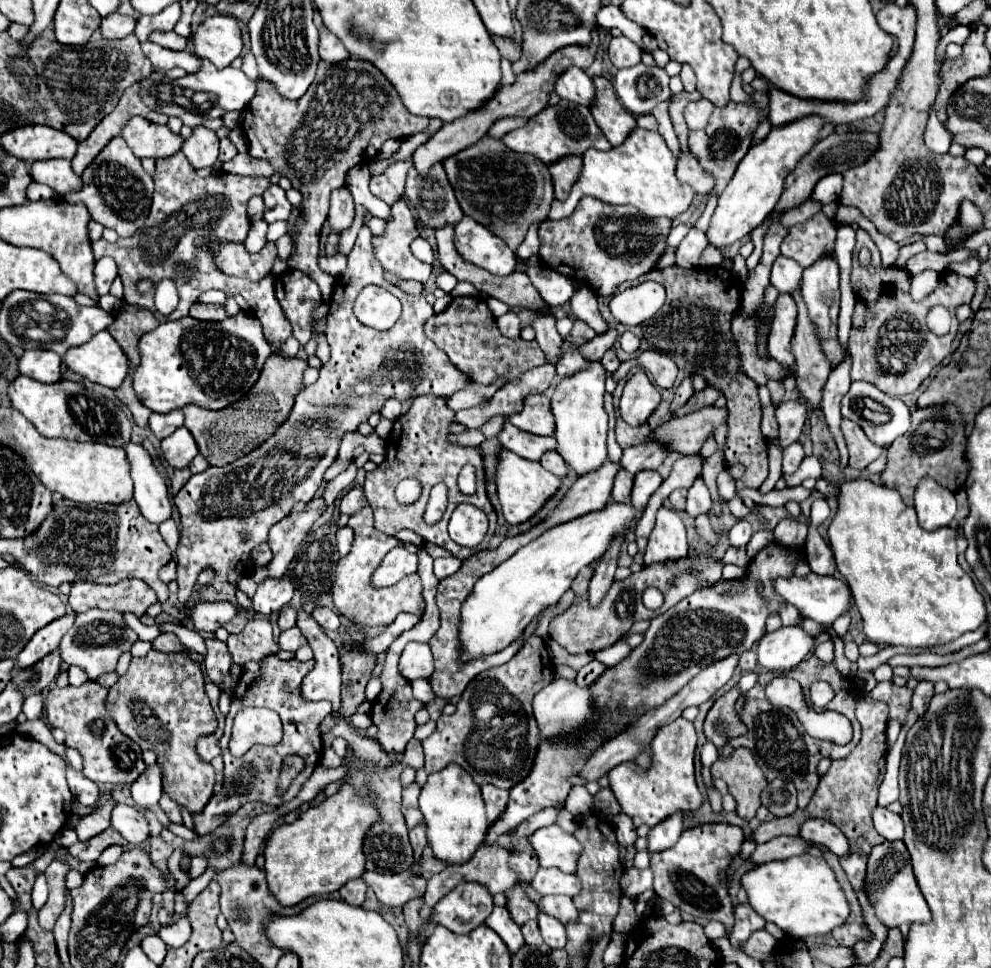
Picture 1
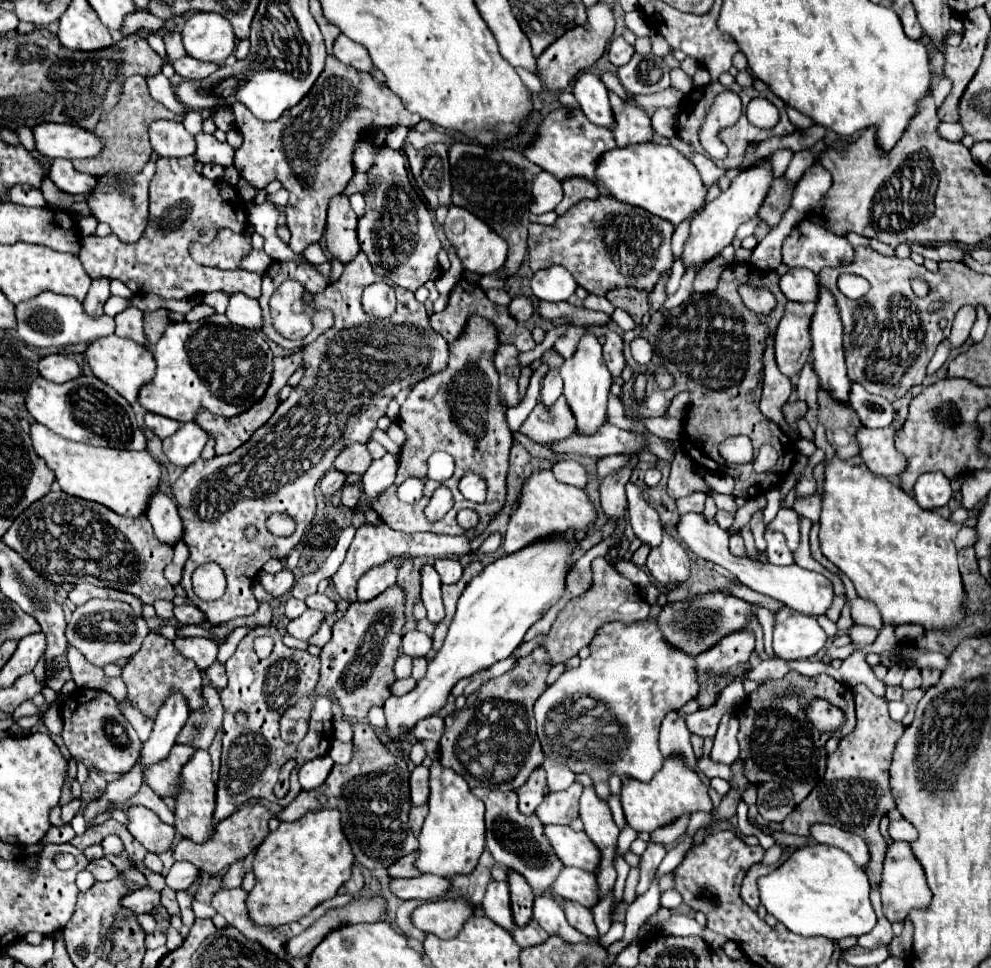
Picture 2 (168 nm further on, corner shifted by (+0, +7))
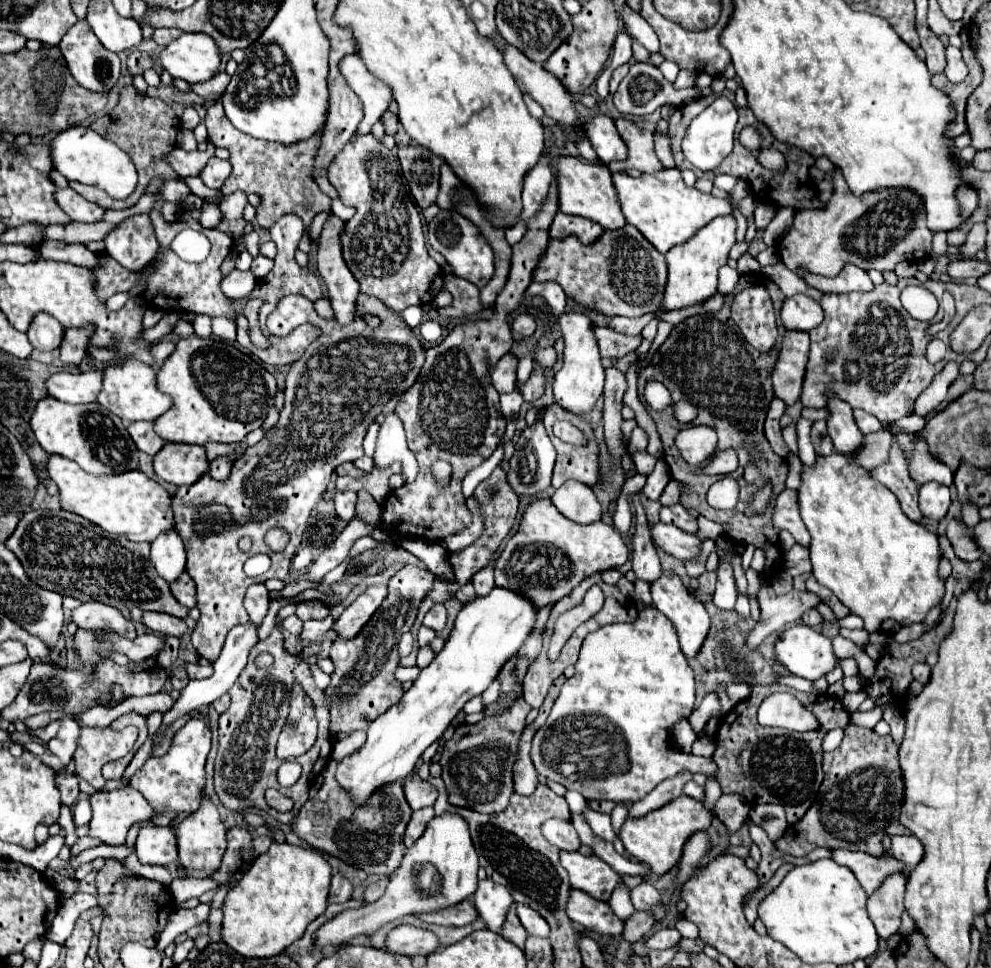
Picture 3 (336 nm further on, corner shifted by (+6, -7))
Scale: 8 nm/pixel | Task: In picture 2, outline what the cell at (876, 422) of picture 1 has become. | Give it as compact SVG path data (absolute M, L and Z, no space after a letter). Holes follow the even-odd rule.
M861 384L851 386L849 406L859 414L861 424L867 428L885 428L895 416L895 408L887 398L869 394Z

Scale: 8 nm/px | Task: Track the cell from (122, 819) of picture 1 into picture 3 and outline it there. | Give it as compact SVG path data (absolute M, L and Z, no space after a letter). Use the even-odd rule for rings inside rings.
M145 826L141 828L137 836L137 848L139 860L143 864L159 864L167 866L177 860L177 842L173 838L173 826L157 828L157 826Z

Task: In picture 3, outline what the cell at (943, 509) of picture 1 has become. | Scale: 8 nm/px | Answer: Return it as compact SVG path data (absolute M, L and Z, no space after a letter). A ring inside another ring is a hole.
M927 482L919 488L919 508L925 518L931 520L941 520L951 504L949 488L939 484L939 482Z

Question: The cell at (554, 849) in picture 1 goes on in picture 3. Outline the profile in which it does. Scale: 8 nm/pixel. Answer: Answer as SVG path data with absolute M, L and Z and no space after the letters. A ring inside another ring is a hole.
M561 852L561 864L569 872L571 886L607 902L613 890L623 882L621 876L601 858L583 856L579 852Z

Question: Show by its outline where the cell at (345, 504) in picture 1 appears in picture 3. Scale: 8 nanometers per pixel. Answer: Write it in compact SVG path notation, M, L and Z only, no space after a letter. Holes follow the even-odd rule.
M351 490L335 492L335 510L337 510L337 516L341 520L351 520L353 518L355 502L357 502L357 492L351 492Z

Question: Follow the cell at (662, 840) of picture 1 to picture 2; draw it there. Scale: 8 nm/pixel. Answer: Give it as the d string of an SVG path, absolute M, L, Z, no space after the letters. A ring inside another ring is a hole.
M653 840L647 842L647 850L641 854L641 862L639 862L641 880L639 880L639 886L637 886L637 896L643 894L649 888L649 882L653 880L655 870L661 864L661 860L665 858L665 854L667 854L667 850L665 850L663 844L657 844Z

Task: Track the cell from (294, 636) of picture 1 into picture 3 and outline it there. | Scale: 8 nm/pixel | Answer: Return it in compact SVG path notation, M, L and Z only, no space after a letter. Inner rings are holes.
M329 614L327 618L323 618L323 620L309 620L309 622L305 622L303 624L303 632L301 632L301 638L307 638L307 640L317 640L317 638L321 638L325 632L329 632L331 630L331 626L333 626L333 616Z

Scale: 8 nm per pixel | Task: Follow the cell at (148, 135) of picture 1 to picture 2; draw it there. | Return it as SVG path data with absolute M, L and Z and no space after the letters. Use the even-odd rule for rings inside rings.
M157 120L149 126L151 146L159 156L183 158L195 152L193 136L175 120Z

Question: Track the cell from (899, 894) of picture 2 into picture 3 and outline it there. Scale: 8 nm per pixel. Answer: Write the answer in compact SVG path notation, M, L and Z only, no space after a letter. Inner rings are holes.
M893 874L881 884L881 888L873 896L869 896L867 912L881 938L889 938L899 930L901 912L905 910L905 884L907 878L903 878L901 874Z

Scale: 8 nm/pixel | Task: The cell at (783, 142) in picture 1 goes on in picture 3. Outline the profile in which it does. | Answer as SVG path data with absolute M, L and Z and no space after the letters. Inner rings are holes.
M733 216L715 218L713 222L709 222L709 226L701 228L689 242L673 246L673 250L665 254L669 270L663 298L665 310L683 310L689 306L697 306L717 294L717 272L721 266L727 264L729 250L735 244L735 226L737 224Z

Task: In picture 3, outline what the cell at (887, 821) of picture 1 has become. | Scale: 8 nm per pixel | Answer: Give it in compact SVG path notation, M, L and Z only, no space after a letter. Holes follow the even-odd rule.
M893 836L891 838L891 854L907 864L909 868L915 868L917 862L921 862L925 850L921 842L917 842L915 836Z

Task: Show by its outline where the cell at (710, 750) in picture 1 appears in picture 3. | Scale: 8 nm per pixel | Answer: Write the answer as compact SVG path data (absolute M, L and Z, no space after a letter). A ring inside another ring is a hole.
M681 720L677 726L673 726L673 742L679 750L683 752L689 752L691 750L691 744L697 740L693 728L689 728L687 720Z

